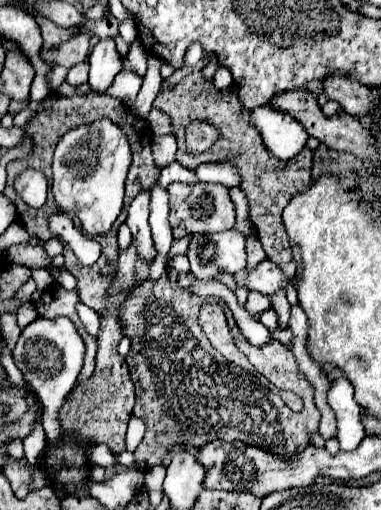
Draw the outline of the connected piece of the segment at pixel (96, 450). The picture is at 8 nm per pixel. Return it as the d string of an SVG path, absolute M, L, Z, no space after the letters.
M94 446L90 450L90 458L92 458L92 464L98 464L98 466L104 466L104 468L110 468L110 466L116 466L116 454L108 448L108 446Z

